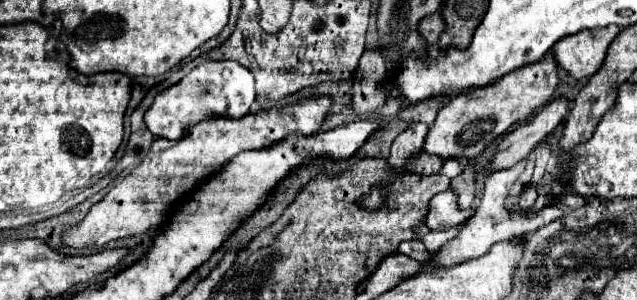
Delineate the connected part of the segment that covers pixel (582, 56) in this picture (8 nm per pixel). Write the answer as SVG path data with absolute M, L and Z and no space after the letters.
M603 27L595 31L579 31L575 35L563 37L551 49L559 67L563 67L571 77L587 79L603 63L607 47L619 35L621 27Z

